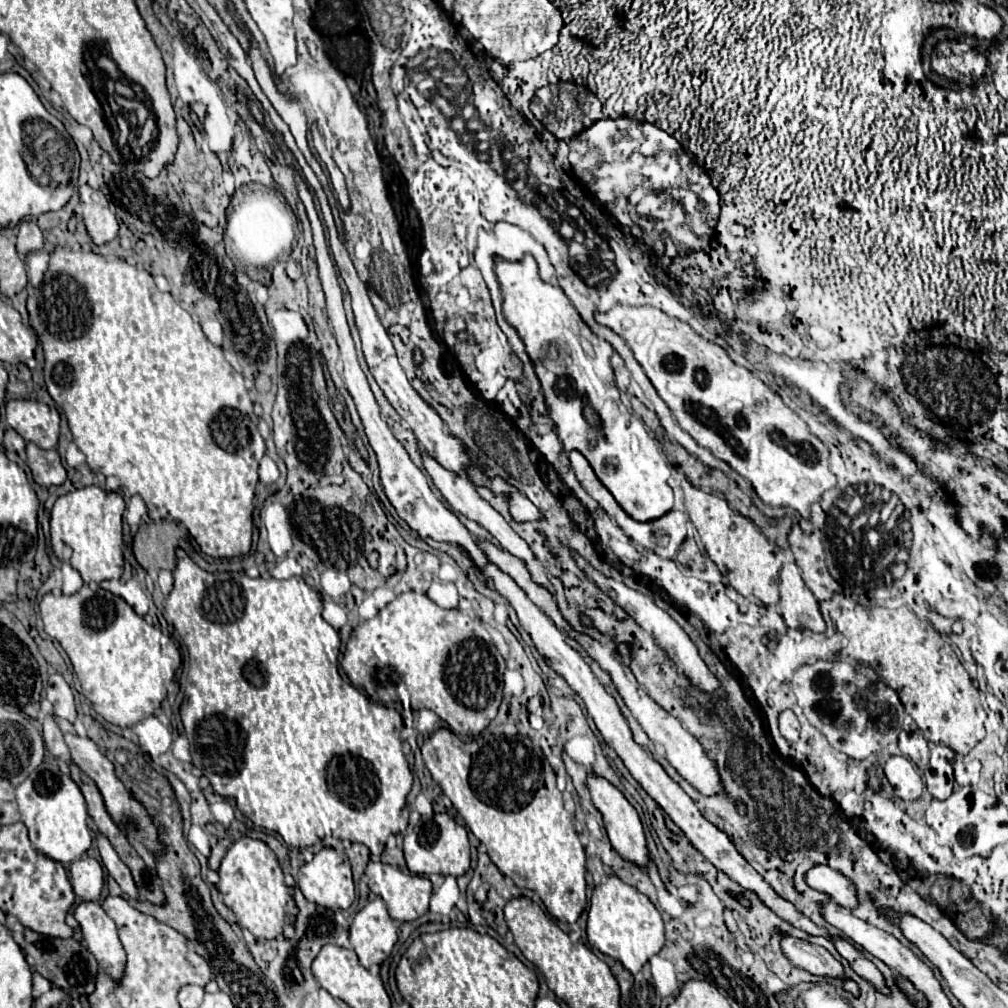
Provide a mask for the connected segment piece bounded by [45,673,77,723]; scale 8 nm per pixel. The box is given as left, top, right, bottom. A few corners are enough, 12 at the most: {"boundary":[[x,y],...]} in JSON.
{"boundary":[[59,673],[49,677],[45,697],[55,715],[75,723],[75,699]]}

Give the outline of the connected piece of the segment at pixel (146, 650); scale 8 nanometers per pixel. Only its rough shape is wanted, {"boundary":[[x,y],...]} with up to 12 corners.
{"boundary":[[87,583],[39,603],[83,695],[133,727],[167,697],[161,631]]}

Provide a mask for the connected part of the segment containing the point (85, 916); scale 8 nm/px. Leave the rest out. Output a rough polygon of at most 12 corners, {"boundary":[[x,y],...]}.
{"boundary":[[99,903],[73,915],[99,969],[119,985],[125,949]]}

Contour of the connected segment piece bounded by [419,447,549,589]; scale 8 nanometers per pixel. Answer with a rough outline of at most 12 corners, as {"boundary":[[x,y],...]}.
{"boundary":[[419,447],[423,467],[451,509],[477,521],[503,549],[523,559],[549,589],[543,565],[473,483]]}

